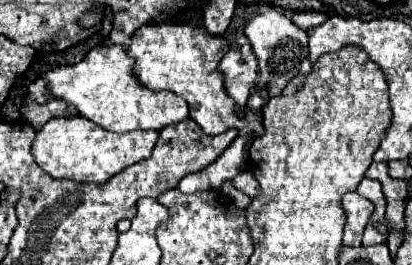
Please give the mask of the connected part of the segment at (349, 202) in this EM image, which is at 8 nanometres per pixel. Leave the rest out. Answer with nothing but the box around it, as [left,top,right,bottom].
[342,192,374,246]

